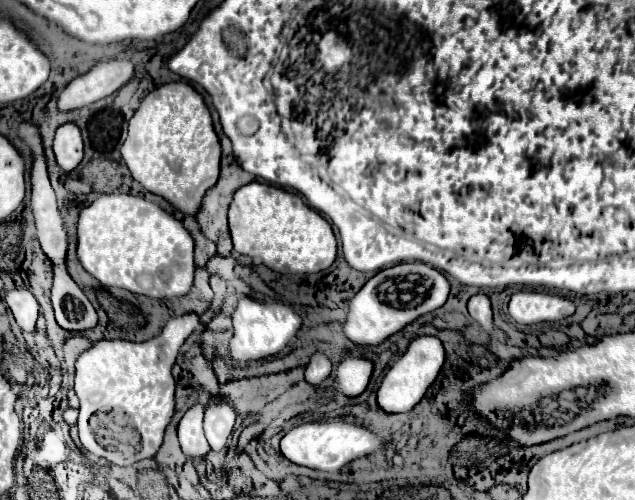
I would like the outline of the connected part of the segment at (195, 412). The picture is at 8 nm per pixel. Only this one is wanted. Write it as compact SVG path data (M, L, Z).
M200 404L192 406L178 424L178 442L188 460L206 460L210 446L202 432L202 414L204 408Z

